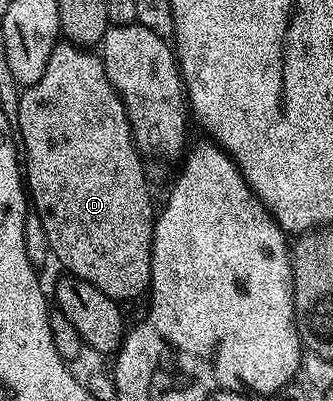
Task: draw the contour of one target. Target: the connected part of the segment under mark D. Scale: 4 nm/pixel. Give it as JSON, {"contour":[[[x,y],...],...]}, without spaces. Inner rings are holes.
{"contour":[[[59,42],[48,58],[48,66],[44,66],[44,74],[35,84],[29,85],[19,95],[20,110],[16,125],[21,147],[24,149],[24,184],[28,189],[28,200],[33,211],[40,214],[40,222],[44,226],[44,234],[48,234],[48,246],[53,259],[63,264],[65,271],[72,276],[84,278],[84,282],[92,282],[96,290],[108,294],[108,298],[119,302],[134,300],[137,296],[145,297],[150,287],[150,267],[152,266],[152,242],[154,241],[154,222],[156,204],[150,201],[150,188],[146,185],[146,168],[142,165],[143,153],[134,145],[134,135],[128,122],[128,114],[118,91],[112,86],[104,70],[104,62],[97,51],[80,48],[77,44]]]}

